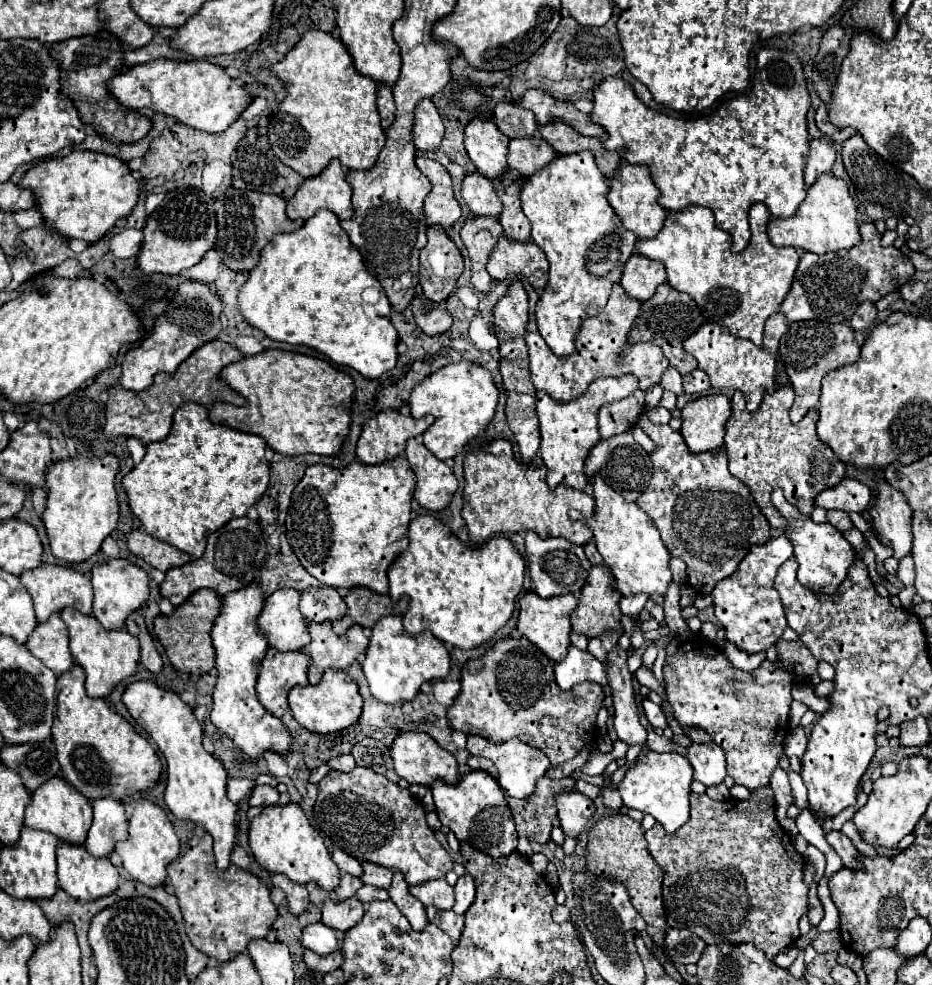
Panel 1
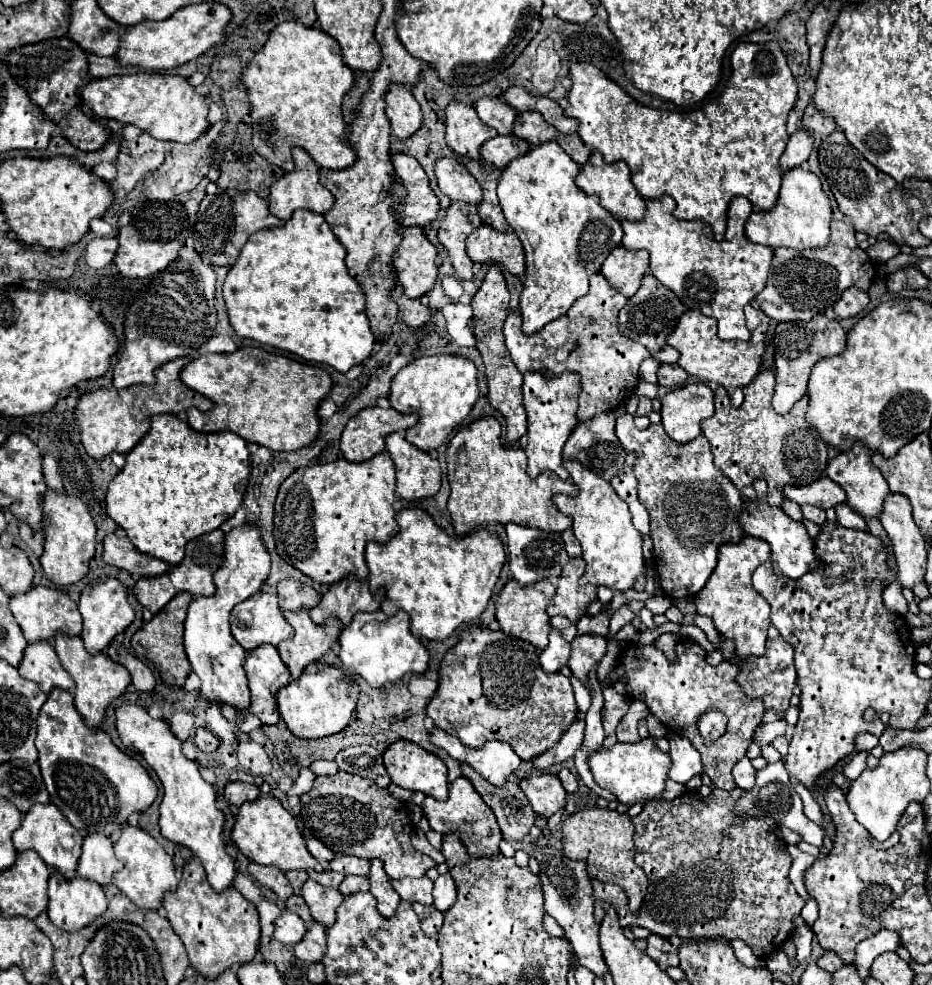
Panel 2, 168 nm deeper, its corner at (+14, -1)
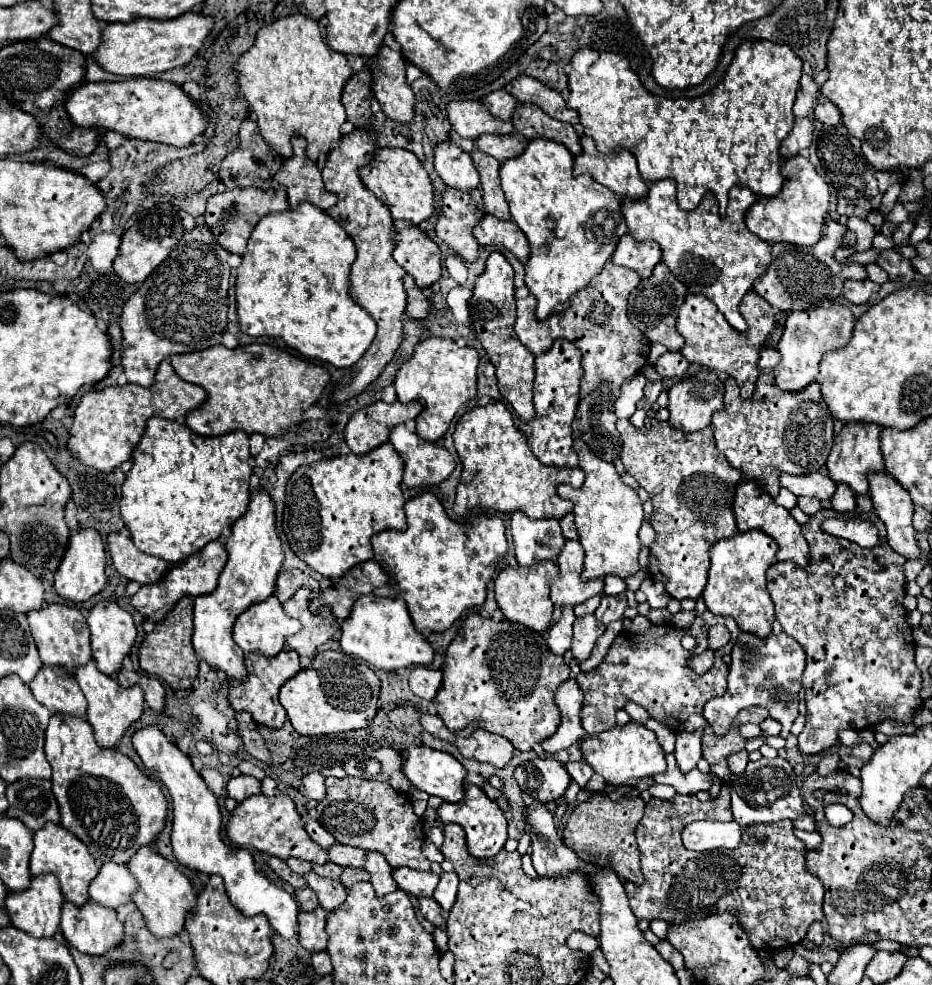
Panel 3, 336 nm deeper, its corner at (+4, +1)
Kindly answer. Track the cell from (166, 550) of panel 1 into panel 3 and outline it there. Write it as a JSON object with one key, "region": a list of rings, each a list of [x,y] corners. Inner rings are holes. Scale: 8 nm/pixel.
{"region":[[[111,533],[107,537],[109,555],[113,561],[113,567],[117,573],[129,581],[139,581],[143,585],[157,583],[163,579],[163,575],[169,569],[169,563],[165,563],[159,557],[151,557],[141,553],[131,537],[125,537],[121,533]]]}

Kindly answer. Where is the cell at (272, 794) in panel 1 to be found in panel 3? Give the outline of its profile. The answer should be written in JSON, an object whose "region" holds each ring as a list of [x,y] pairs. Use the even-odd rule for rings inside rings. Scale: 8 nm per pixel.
{"region":[[[239,775],[239,777],[233,777],[229,779],[227,783],[227,793],[231,799],[235,801],[243,801],[251,795],[257,795],[261,791],[261,781],[257,781],[255,777],[249,777],[249,775]]]}

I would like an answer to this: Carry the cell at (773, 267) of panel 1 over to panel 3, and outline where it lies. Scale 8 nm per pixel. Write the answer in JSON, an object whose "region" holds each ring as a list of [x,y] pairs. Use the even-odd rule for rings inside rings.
{"region":[[[673,179],[655,181],[641,201],[625,199],[621,203],[629,233],[637,241],[657,241],[663,251],[663,263],[687,287],[689,293],[705,295],[725,315],[729,325],[737,331],[747,331],[747,321],[739,313],[739,303],[747,291],[753,289],[755,279],[767,273],[771,265],[771,245],[753,235],[745,225],[745,213],[757,201],[755,193],[743,187],[733,187],[729,193],[727,217],[721,219],[715,199],[705,195],[701,205],[693,211],[683,211],[677,205],[677,189]]]}

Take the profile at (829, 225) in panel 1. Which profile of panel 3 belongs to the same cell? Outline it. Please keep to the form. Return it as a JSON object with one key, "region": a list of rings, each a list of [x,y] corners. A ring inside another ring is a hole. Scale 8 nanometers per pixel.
{"region":[[[797,155],[795,159],[787,159],[781,167],[785,185],[781,193],[773,199],[757,199],[757,203],[747,211],[745,223],[747,227],[761,237],[767,243],[793,243],[793,245],[805,245],[811,247],[819,241],[827,213],[829,213],[829,185],[825,179],[815,171],[815,167],[805,159],[803,155]]]}

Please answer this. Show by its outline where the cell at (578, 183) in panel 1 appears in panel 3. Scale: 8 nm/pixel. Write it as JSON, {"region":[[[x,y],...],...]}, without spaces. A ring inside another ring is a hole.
{"region":[[[533,139],[523,155],[505,161],[499,171],[511,217],[531,245],[531,257],[525,267],[525,285],[537,299],[539,321],[567,311],[571,307],[571,297],[585,289],[587,283],[603,269],[603,263],[613,255],[619,239],[627,233],[627,223],[621,213],[621,199],[601,183],[595,183],[589,175],[575,177],[573,165],[575,157],[567,151],[567,147],[563,147],[563,143]]]}

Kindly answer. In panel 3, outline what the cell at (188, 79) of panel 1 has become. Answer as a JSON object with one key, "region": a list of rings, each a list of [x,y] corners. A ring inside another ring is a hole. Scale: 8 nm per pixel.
{"region":[[[151,77],[85,83],[71,93],[65,107],[67,113],[71,115],[71,121],[75,121],[75,125],[105,127],[123,133],[131,139],[157,141],[175,147],[191,145],[195,137],[203,135],[209,123],[209,117],[181,89],[181,85],[163,79],[151,79]]]}

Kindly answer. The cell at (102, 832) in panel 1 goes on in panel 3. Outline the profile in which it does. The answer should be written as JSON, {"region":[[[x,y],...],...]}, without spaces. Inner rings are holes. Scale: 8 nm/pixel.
{"region":[[[113,859],[103,863],[97,877],[89,885],[89,895],[95,903],[103,907],[117,909],[131,901],[131,891],[135,891],[135,879],[127,865],[115,863]]]}

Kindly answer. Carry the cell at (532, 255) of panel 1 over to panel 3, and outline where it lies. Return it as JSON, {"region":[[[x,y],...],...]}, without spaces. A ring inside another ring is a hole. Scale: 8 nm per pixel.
{"region":[[[485,215],[475,225],[473,235],[481,245],[493,245],[511,251],[523,265],[529,259],[529,241],[523,235],[523,231],[515,227],[513,221],[501,221],[495,219],[493,215]]]}

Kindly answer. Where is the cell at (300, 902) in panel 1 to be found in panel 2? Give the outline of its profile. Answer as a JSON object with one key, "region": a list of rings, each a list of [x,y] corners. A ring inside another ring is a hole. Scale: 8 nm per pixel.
{"region":[[[249,863],[249,873],[259,881],[263,883],[265,887],[273,889],[281,899],[287,899],[289,895],[293,895],[293,889],[291,889],[291,883],[287,881],[285,873],[277,867],[271,867],[271,865],[257,865],[257,863]]]}

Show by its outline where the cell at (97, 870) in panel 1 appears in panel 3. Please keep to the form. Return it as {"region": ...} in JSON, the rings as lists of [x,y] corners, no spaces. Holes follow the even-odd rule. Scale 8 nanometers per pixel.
{"region":[[[63,901],[61,907],[61,931],[63,937],[81,953],[89,953],[89,955],[103,955],[107,949],[115,947],[121,943],[123,939],[123,923],[117,919],[117,911],[109,909],[109,907],[101,907],[99,903],[91,901],[77,907],[71,901]]]}

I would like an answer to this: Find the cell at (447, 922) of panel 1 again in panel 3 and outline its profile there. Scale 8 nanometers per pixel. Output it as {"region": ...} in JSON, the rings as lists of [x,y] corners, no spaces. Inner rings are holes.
{"region":[[[419,897],[419,909],[423,913],[423,917],[433,923],[435,927],[445,925],[445,919],[441,915],[441,905],[435,899],[427,899],[427,897]]]}

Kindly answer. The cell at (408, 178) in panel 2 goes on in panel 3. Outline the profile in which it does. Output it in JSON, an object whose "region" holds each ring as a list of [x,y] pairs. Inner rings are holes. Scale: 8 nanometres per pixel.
{"region":[[[389,147],[379,149],[375,161],[371,161],[359,173],[361,173],[367,189],[373,191],[375,195],[379,195],[379,199],[389,207],[391,217],[395,221],[405,219],[405,221],[419,225],[421,221],[427,221],[435,213],[433,183],[415,153],[411,153],[407,149],[389,149]]]}

